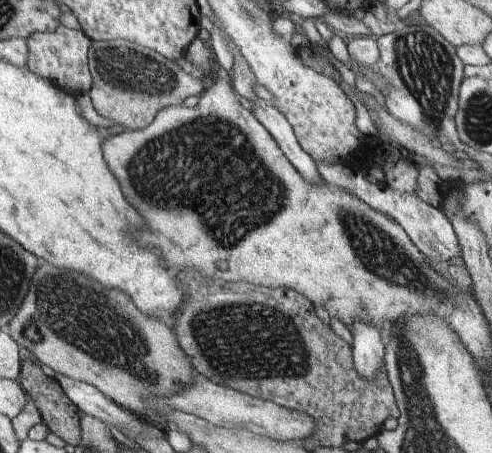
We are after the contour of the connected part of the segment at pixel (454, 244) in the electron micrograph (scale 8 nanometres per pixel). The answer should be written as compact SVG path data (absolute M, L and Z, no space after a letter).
M317 162L316 165L323 180L331 187L350 192L374 210L393 217L395 222L401 225L401 228L409 235L411 242L433 264L449 261L453 257L461 257L461 245L442 208L432 207L429 203L422 201L417 194L397 193L383 183L370 183L364 174L353 169L346 169L341 165L333 165L333 163Z

